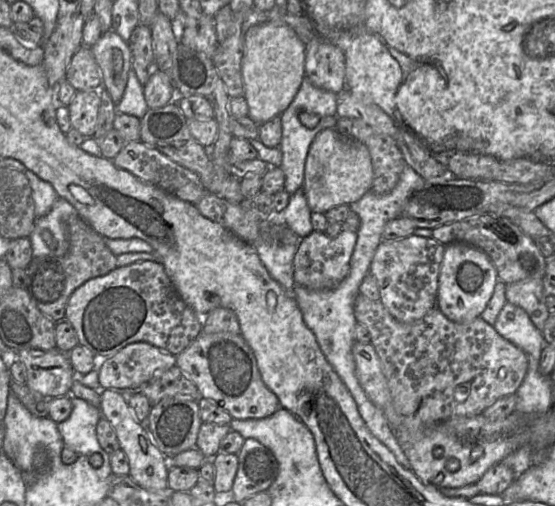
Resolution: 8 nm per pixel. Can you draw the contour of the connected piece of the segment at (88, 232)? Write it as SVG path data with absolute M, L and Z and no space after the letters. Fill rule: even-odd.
M69 217L66 222L69 249L60 258L34 258L27 268L27 291L38 309L54 322L65 320L72 293L90 279L108 274L117 267L117 256L109 249L105 237L98 234L82 217Z

